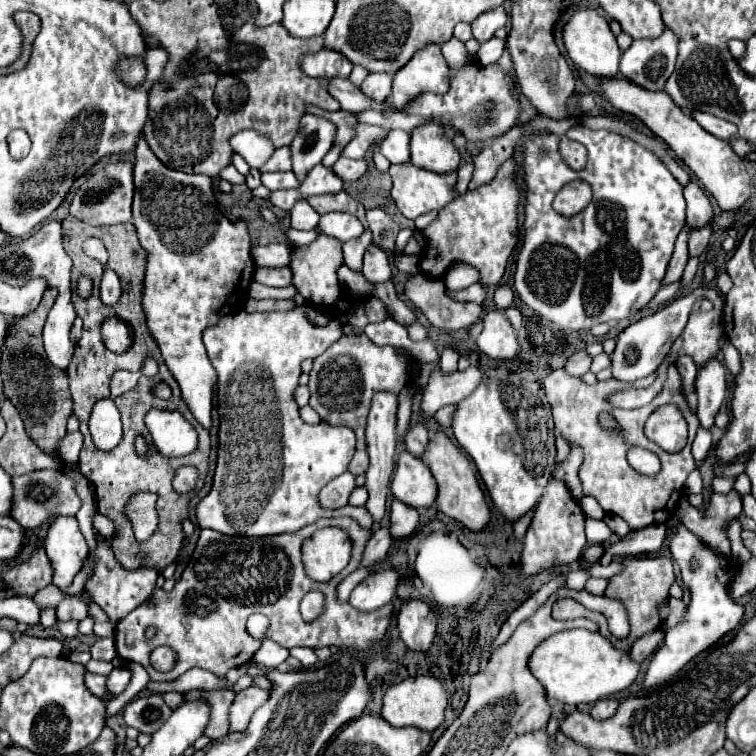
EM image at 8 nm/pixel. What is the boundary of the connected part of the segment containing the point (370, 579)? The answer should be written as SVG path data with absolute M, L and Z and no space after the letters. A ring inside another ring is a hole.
M394 570L374 572L366 576L350 594L350 606L358 608L360 612L370 612L376 608L386 606L396 590L398 574Z

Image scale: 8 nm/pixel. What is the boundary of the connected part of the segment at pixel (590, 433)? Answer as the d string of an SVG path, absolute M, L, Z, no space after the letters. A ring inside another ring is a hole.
M676 364L668 366L668 380L666 380L662 392L650 404L646 404L642 408L634 408L634 410L624 410L624 408L616 408L616 406L610 404L608 398L612 394L616 394L620 390L628 390L628 388L638 388L642 384L644 382L626 384L626 382L618 382L618 380L612 378L612 380L606 380L606 382L596 382L594 386L588 386L580 378L568 376L562 368L550 372L546 376L544 384L542 384L544 392L546 392L546 398L548 398L548 404L552 408L556 430L566 440L582 446L582 450L584 450L584 462L582 462L580 472L578 472L578 478L582 482L582 492L588 494L588 496L594 496L600 502L600 506L604 508L604 512L624 518L630 526L630 532L640 532L648 526L662 524L674 514L674 510L678 506L678 500L684 494L684 482L686 482L688 474L692 470L696 470L696 462L692 458L692 440L694 440L694 436L698 432L698 426L700 426L698 416L690 410L688 400L682 392L682 376L680 376ZM668 402L676 404L682 410L682 414L686 416L688 428L690 428L690 442L680 452L666 452L658 444L648 440L646 434L644 434L644 422L648 420L648 416L658 406L668 404ZM602 410L614 414L614 418L620 422L620 426L624 430L622 436L612 436L596 424L596 418ZM634 444L642 446L642 448L648 448L650 452L654 452L660 458L662 468L656 476L644 476L628 464L626 450L628 450L628 446L634 446Z

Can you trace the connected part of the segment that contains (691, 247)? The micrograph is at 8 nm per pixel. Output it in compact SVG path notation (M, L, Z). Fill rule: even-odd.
M704 226L704 228L696 228L690 232L690 240L688 240L688 256L700 256L706 248L706 244L710 242L710 234L712 234L712 226Z

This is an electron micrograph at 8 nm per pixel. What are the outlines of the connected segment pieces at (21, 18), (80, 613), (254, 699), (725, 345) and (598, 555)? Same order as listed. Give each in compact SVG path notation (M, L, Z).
M18 12L14 14L14 22L18 24L18 28L22 28L22 36L24 36L24 44L22 44L22 54L30 56L30 42L34 42L36 34L38 34L38 16L31 12Z
M66 598L66 600L62 600L62 602L58 604L58 608L56 608L56 618L58 618L60 622L70 622L70 620L80 622L80 620L84 620L84 618L88 616L86 610L88 610L88 608L86 608L86 604L84 604L82 600Z
M250 686L246 690L240 690L234 698L234 704L230 708L230 730L240 732L246 730L252 714L256 708L260 708L268 698L268 690Z
M722 336L720 338L720 350L722 350L722 354L724 354L724 362L726 362L726 366L728 366L728 370L736 376L738 374L738 366L740 366L740 354L738 354L738 350L730 344L730 340L726 340L726 336Z
M594 544L592 546L588 546L586 548L586 552L582 554L582 560L586 562L586 564L598 564L600 560L602 560L602 556L604 556L604 547L602 544Z

